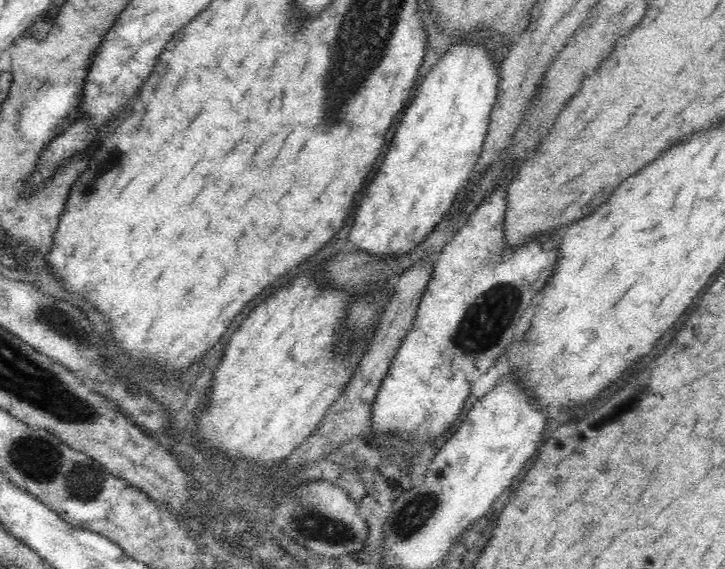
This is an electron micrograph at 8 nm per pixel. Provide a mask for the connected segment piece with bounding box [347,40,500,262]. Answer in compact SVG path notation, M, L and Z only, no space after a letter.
M474 40L464 48L454 48L436 64L420 84L412 104L406 108L394 132L384 160L366 186L348 234L349 250L369 254L377 262L402 260L412 254L434 232L451 210L459 191L466 185L481 156L490 111L497 99L499 65L491 65L486 49Z

